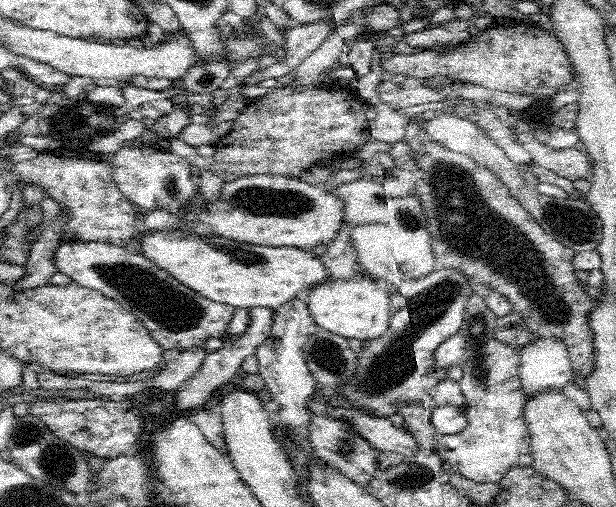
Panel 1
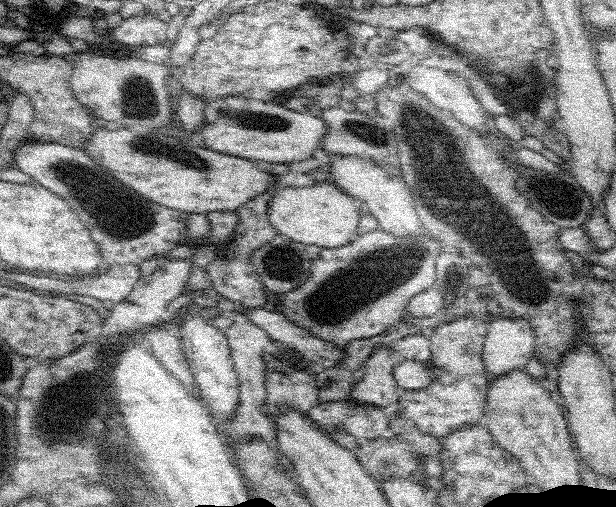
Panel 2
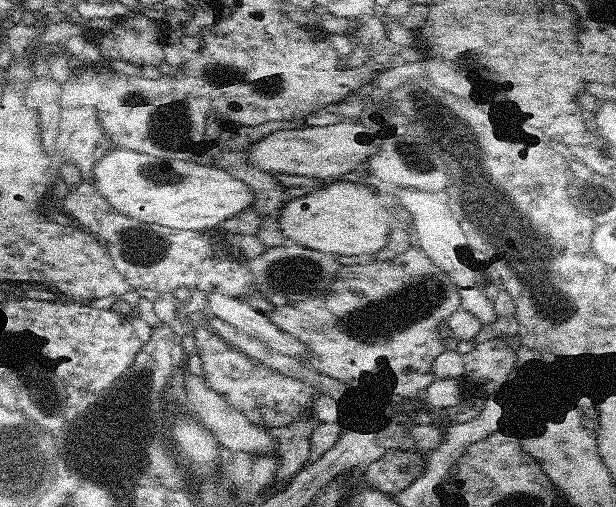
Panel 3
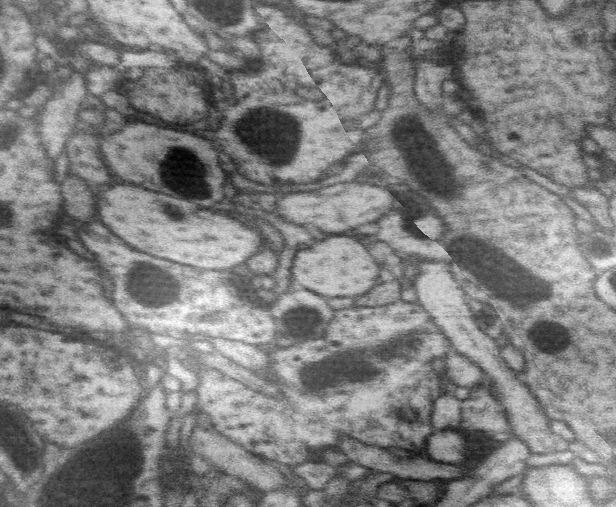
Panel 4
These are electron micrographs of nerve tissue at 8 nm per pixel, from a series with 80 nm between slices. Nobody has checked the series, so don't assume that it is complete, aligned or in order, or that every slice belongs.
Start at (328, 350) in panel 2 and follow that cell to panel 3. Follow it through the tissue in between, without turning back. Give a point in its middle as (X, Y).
(236, 312)

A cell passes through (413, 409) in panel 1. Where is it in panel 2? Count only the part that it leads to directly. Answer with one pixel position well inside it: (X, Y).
(378, 388)

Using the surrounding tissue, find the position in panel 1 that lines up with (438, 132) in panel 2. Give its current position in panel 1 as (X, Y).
(460, 171)

